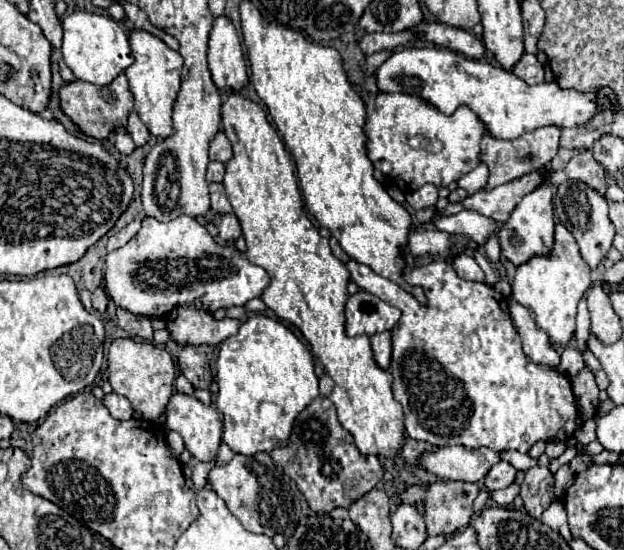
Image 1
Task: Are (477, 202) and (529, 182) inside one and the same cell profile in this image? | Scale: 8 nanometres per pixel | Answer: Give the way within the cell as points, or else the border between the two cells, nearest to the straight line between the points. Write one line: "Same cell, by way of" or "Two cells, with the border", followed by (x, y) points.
Same cell, by way of (483, 206)

